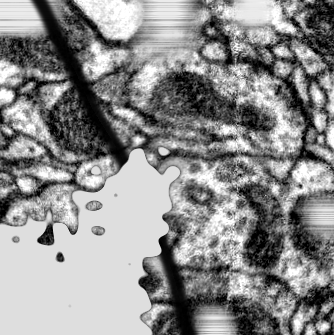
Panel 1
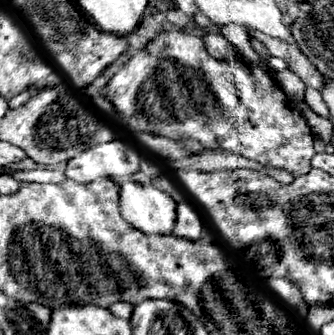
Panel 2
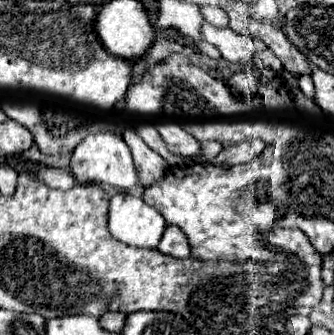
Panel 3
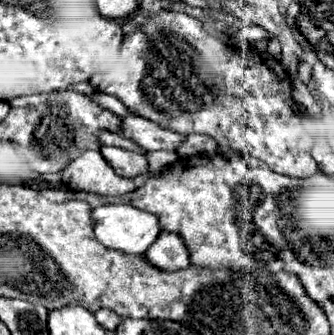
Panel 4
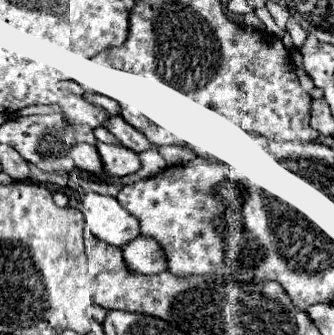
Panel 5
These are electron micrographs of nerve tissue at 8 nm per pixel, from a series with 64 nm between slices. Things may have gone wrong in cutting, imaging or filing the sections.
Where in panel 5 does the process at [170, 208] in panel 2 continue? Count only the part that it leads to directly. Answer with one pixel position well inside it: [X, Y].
[105, 217]

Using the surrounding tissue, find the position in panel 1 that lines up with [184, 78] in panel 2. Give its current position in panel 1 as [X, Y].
[189, 82]

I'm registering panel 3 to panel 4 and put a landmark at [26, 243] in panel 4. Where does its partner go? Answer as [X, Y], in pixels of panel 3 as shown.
[32, 245]

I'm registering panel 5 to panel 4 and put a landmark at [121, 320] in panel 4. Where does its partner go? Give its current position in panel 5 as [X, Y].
[107, 315]

